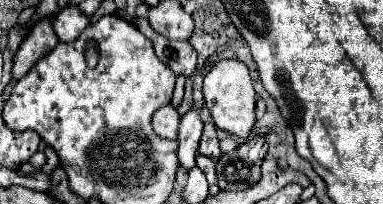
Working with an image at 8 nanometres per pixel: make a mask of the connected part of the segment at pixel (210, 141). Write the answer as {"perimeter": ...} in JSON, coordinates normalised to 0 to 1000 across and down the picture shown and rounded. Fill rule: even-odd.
{"perimeter":[[[556,593],[535,603],[535,623],[530,623],[530,662],[525,662],[525,701],[520,701],[520,750],[551,770],[556,789],[572,789],[572,770],[577,770],[577,740],[572,740],[572,681],[567,681]]]}

